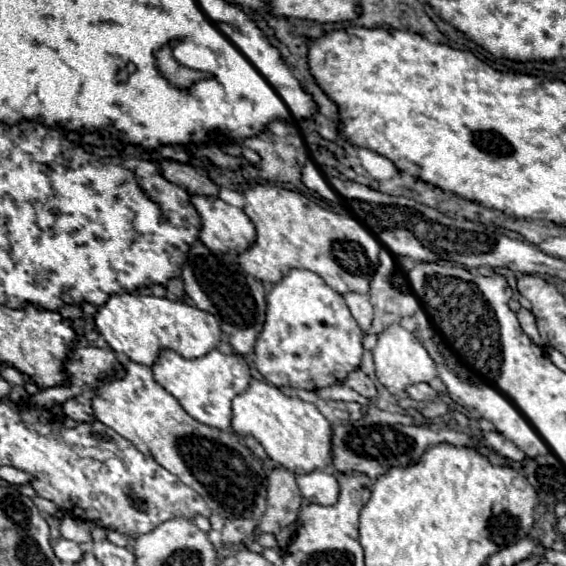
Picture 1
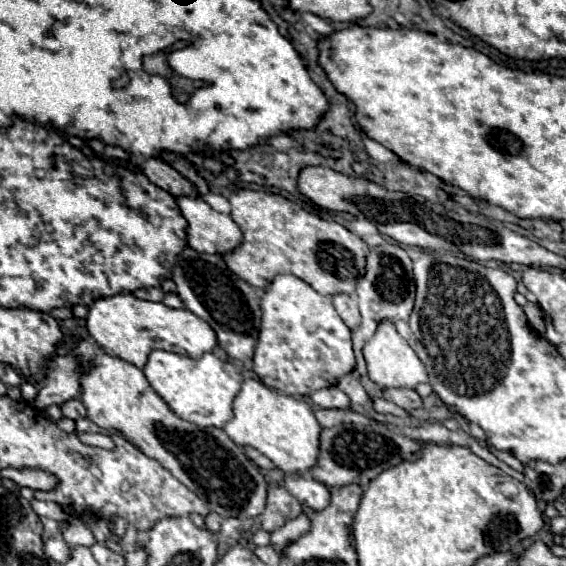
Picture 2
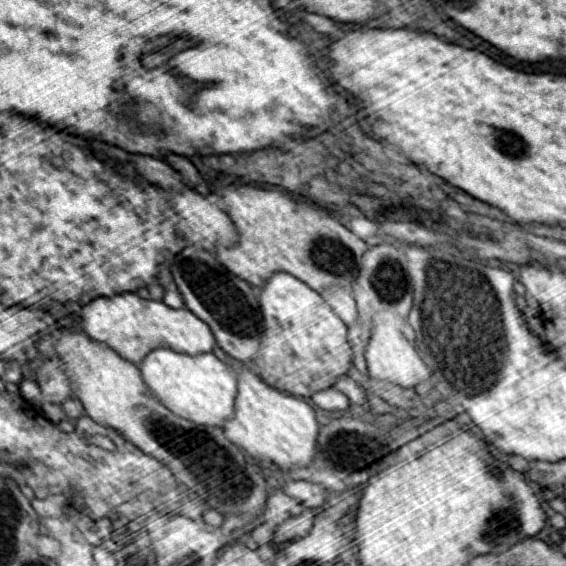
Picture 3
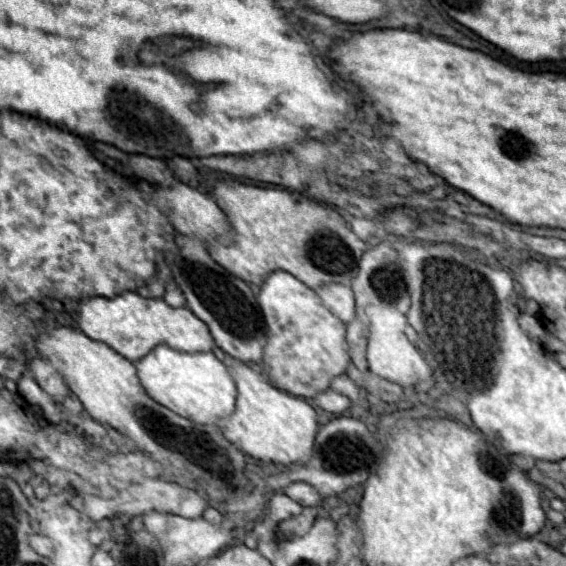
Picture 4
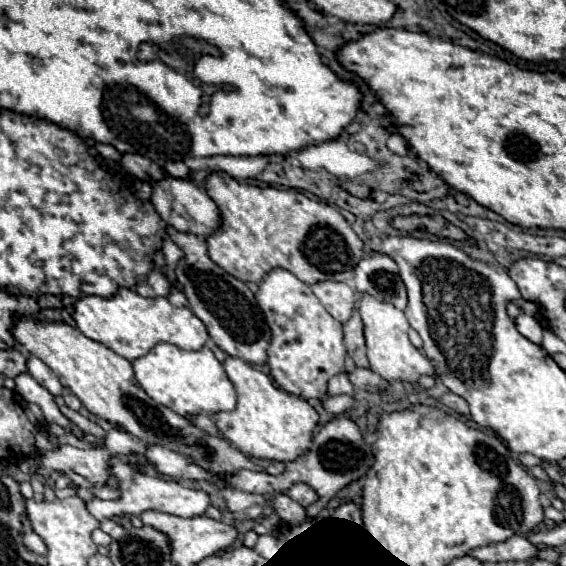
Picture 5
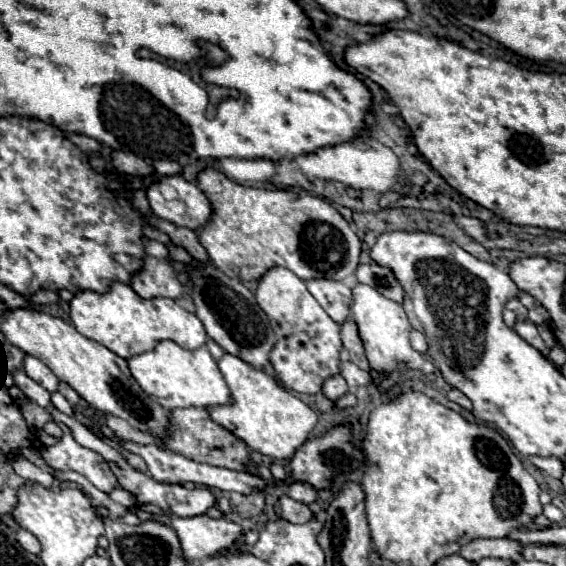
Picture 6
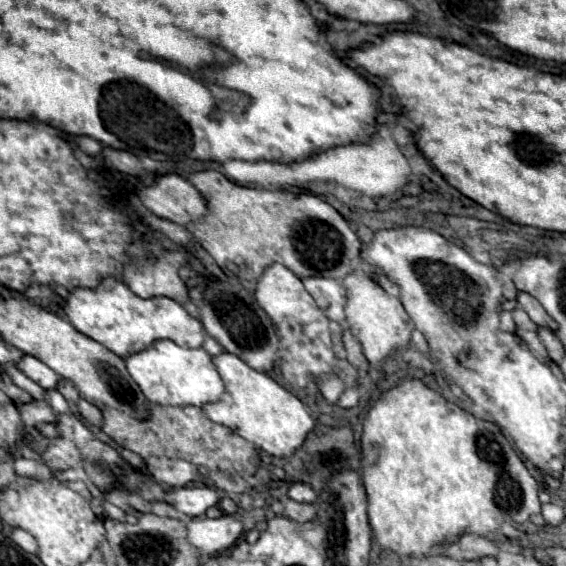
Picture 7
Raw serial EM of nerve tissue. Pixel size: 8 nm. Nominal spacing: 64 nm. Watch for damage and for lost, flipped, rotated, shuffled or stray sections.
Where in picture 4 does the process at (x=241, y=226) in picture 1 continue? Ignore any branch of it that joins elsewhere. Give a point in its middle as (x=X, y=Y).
(x=193, y=213)

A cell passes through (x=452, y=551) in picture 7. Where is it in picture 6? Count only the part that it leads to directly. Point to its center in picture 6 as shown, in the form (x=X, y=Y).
(x=477, y=549)

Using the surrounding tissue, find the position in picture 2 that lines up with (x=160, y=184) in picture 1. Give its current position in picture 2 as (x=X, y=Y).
(x=153, y=190)

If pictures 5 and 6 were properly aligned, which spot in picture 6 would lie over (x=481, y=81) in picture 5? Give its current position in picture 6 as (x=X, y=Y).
(x=481, y=81)

